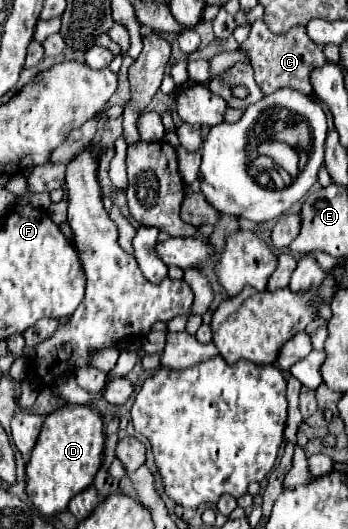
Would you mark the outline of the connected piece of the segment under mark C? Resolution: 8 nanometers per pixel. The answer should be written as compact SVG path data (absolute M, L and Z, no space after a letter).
M256 20L250 24L250 34L248 38L238 46L238 52L248 54L248 64L254 68L254 78L256 84L262 88L266 96L276 92L282 86L290 86L294 90L300 90L302 94L310 96L312 94L312 84L310 84L310 74L318 66L326 64L324 56L324 46L310 40L306 34L306 28L294 26L294 30L288 30L286 34L274 34L268 30L268 26L262 20Z

